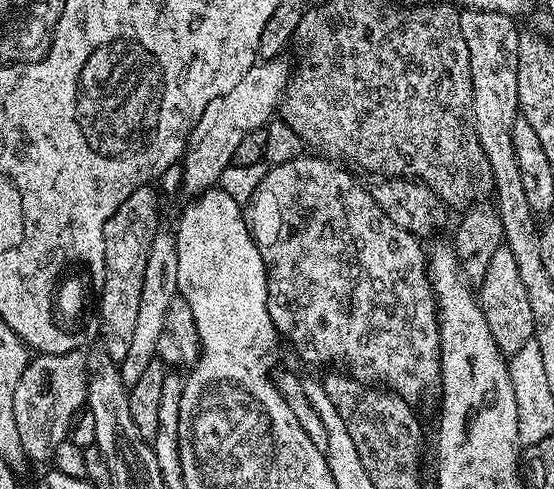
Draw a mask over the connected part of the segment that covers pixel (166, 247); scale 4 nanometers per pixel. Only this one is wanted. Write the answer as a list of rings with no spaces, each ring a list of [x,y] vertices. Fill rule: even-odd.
[[[159,231],[150,244],[148,267],[144,267],[144,287],[140,287],[140,308],[136,315],[136,328],[132,334],[132,343],[128,347],[128,355],[117,362],[118,374],[127,387],[137,383],[148,363],[158,357],[160,331],[164,331],[164,318],[168,315],[168,307],[172,307],[172,299],[178,292],[178,252],[174,242],[174,233]]]

